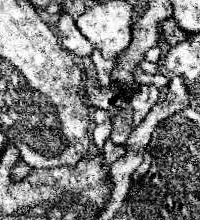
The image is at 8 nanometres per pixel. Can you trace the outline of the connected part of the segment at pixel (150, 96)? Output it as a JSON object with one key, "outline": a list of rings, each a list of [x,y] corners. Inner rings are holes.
{"outline":[[[138,84],[136,90],[130,96],[130,104],[134,108],[134,126],[138,126],[142,122],[142,118],[150,112],[150,108],[158,102],[160,90],[156,86],[144,86]]]}

